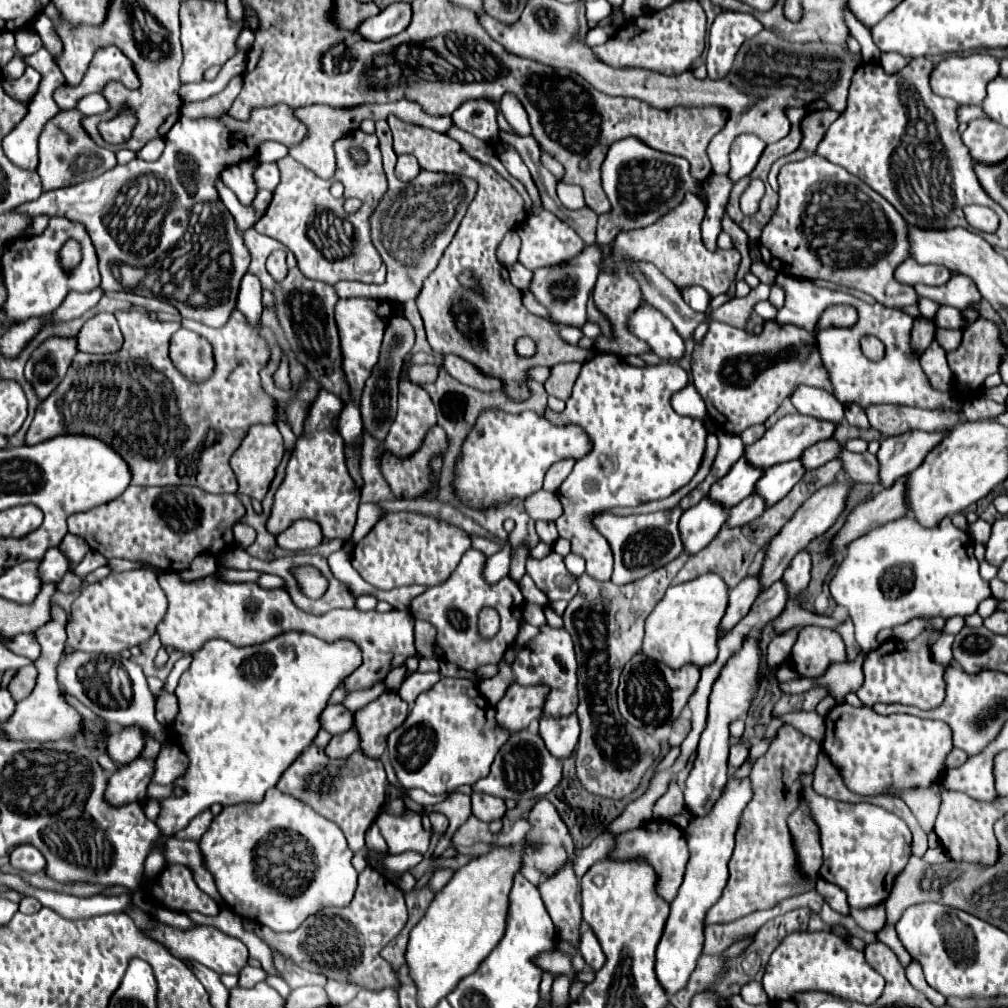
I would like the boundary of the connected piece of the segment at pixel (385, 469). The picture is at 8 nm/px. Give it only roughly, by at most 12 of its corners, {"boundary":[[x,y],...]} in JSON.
{"boundary":[[435,425],[410,458],[382,452],[380,469],[396,498],[432,488],[428,462],[446,450]]}

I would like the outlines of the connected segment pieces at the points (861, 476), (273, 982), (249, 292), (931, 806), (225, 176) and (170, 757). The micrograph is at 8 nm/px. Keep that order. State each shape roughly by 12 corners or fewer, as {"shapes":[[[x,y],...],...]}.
{"shapes":[[[840,448],[842,470],[854,482],[878,480],[878,462],[870,452]],[[276,976],[264,980],[270,984],[282,998],[290,994],[290,988],[284,980]],[[256,276],[242,278],[236,308],[252,328],[260,326],[262,302]],[[943,786],[900,790],[920,826],[933,827]],[[258,162],[234,164],[222,172],[224,184],[250,206],[256,194],[252,172]],[[162,744],[152,782],[172,784],[186,770],[186,756]]]}

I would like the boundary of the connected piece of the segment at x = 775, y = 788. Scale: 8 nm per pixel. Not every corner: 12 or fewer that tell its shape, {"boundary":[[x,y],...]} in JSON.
{"boundary":[[784,724],[750,772],[706,924],[810,892],[788,816],[820,744]]}

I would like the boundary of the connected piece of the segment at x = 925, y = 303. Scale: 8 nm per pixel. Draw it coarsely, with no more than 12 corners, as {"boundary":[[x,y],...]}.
{"boundary":[[928,298],[918,300],[922,318],[933,320],[938,304]]}

